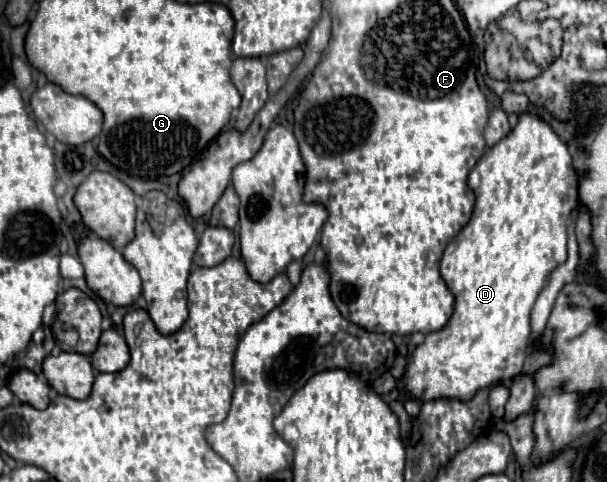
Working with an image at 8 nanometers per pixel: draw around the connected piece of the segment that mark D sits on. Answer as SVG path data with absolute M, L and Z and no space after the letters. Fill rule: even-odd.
M523 112L519 116L519 122L515 128L511 128L509 136L501 138L495 146L491 146L481 158L479 162L475 164L475 168L469 172L469 186L471 190L475 192L475 210L473 210L473 216L469 220L469 224L449 242L449 246L445 248L443 252L443 258L441 258L441 276L443 280L447 282L449 290L453 292L455 296L455 312L451 316L451 320L447 322L445 328L437 330L437 332L431 332L427 334L425 342L421 346L417 346L415 350L409 355L405 373L403 375L404 388L410 394L413 394L415 398L419 400L433 400L433 398L441 398L441 396L455 396L459 400L469 400L475 396L477 390L485 388L485 386L491 386L491 384L497 384L499 380L503 378L513 378L521 372L523 368L523 362L525 362L525 346L527 346L527 338L529 338L529 322L531 322L531 310L533 310L533 304L539 296L539 292L543 290L545 286L545 280L549 276L549 272L559 266L561 262L565 262L567 258L567 241L568 224L571 223L571 212L575 208L575 202L577 202L577 178L575 178L575 172L573 172L573 164L571 164L571 154L567 150L567 144L557 136L557 132L537 114L533 112Z

